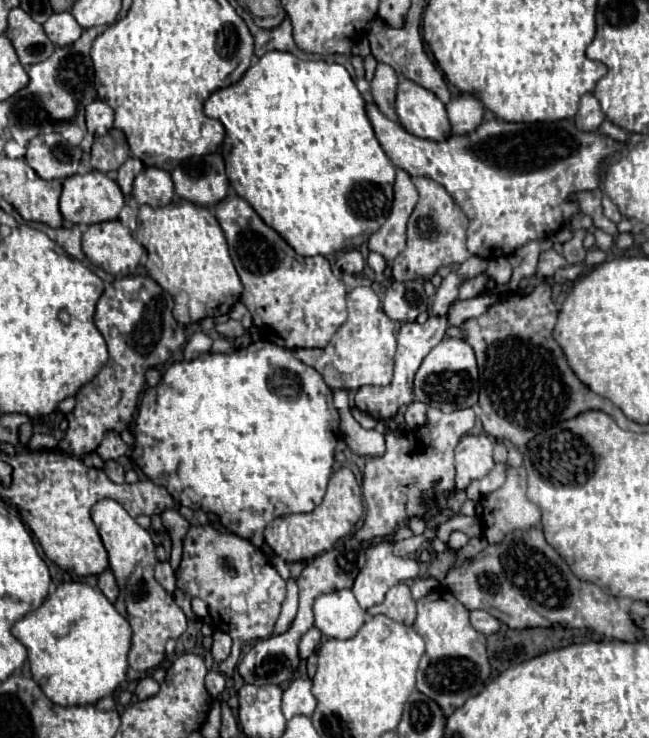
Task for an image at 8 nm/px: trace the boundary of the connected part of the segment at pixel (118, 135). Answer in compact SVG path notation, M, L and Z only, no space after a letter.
M111 129L107 135L97 137L91 149L91 167L97 171L115 171L129 157L129 145L123 131Z

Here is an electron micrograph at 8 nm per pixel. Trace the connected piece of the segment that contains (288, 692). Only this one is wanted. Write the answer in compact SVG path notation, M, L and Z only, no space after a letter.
M295 679L283 693L283 715L285 719L291 719L295 715L311 717L315 711L317 699L311 693L311 681L309 679Z

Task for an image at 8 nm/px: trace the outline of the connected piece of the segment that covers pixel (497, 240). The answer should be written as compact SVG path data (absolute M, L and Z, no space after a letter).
M375 103L367 105L375 135L391 163L411 177L431 177L447 189L469 217L467 249L473 255L505 257L529 241L543 239L561 229L579 213L567 197L601 187L601 161L623 147L607 135L579 131L573 119L553 123L509 123L501 119L483 121L467 135L455 135L455 147L419 139L399 123L387 119Z

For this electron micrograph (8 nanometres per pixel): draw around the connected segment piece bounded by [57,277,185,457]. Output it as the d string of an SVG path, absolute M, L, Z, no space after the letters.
M123 277L105 289L97 303L95 325L107 341L109 361L99 375L75 395L75 409L67 415L69 429L57 445L63 453L75 457L87 455L97 449L105 431L123 431L131 423L145 387L145 373L149 369L163 369L173 351L185 343L185 333L171 309L173 297L151 277Z

